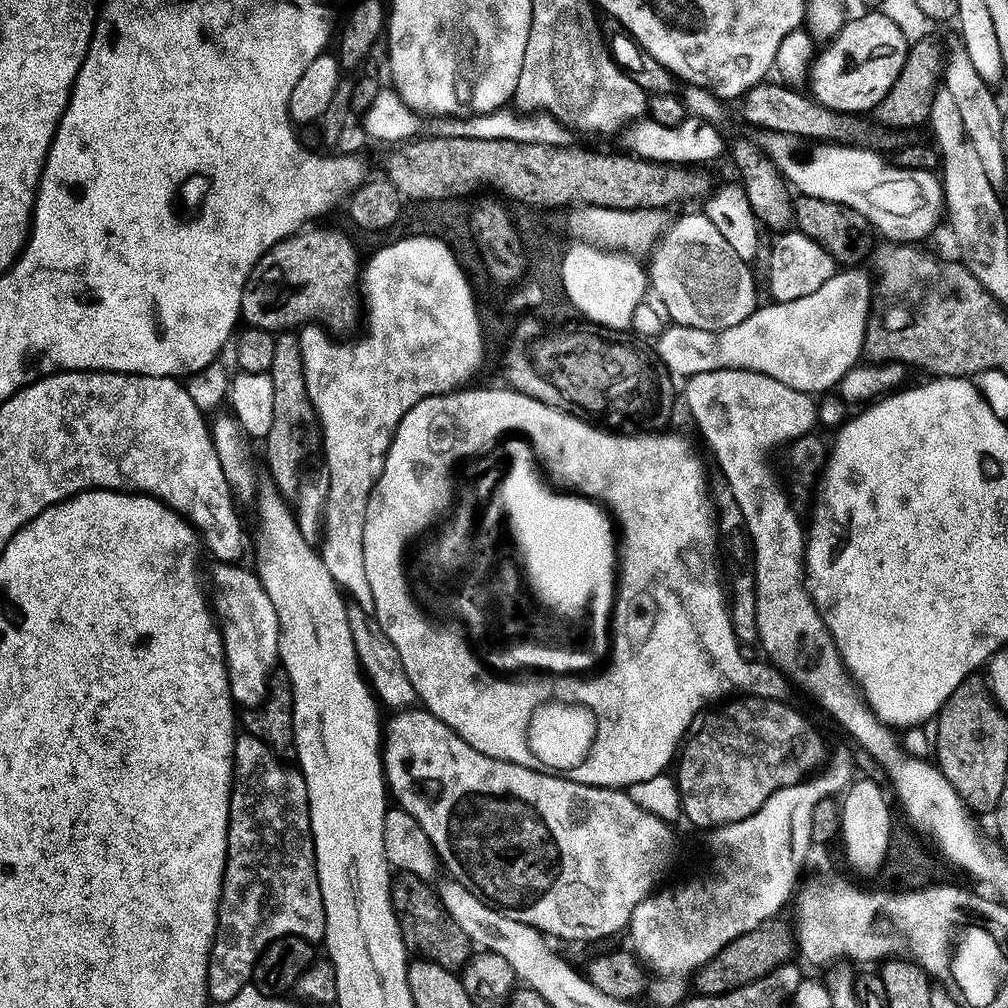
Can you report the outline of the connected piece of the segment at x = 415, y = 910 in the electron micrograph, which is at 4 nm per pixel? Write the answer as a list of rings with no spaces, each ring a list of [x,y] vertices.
[[[407,874],[397,875],[392,882],[392,909],[400,921],[404,945],[408,947],[409,953],[419,959],[429,960],[446,970],[459,973],[474,954],[470,938],[447,913],[439,891],[429,881]]]

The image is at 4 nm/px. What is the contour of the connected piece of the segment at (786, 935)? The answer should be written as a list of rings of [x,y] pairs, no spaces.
[[[780,918],[765,920],[754,930],[734,938],[713,960],[694,973],[695,991],[701,996],[721,996],[724,992],[732,992],[743,984],[752,984],[755,980],[769,976],[776,968],[789,963],[796,951],[793,929],[789,925],[787,928]]]

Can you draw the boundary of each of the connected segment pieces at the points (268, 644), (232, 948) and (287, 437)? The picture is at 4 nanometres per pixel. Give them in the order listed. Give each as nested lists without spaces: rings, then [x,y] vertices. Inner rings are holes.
[[[216,562],[211,566],[210,600],[219,620],[220,637],[224,643],[228,689],[241,709],[255,710],[263,705],[268,695],[270,677],[280,658],[278,614],[274,614],[274,602],[270,602],[255,571],[248,569],[247,572],[239,568],[241,565],[236,562]]]
[[[237,735],[232,751],[232,793],[228,799],[228,857],[212,953],[208,956],[208,998],[217,1005],[230,1002],[238,990],[249,987],[254,966],[270,942],[283,936],[300,936],[313,942],[324,939],[324,907],[316,873],[306,782],[299,770],[287,768],[279,759],[283,760],[258,738]]]
[[[295,331],[276,336],[274,362],[267,373],[270,382],[274,382],[274,422],[270,422],[270,434],[264,437],[262,447],[272,474],[271,483],[276,485],[281,496],[292,498],[299,489],[304,459],[318,448],[318,421],[306,390],[300,338]]]

